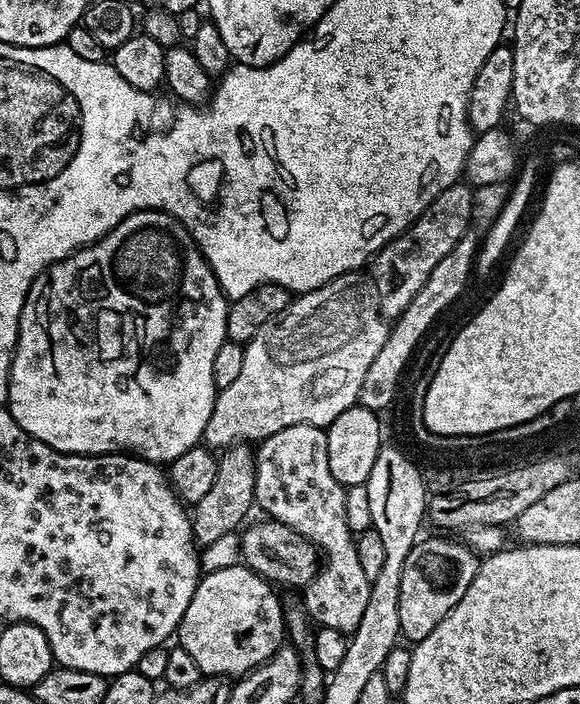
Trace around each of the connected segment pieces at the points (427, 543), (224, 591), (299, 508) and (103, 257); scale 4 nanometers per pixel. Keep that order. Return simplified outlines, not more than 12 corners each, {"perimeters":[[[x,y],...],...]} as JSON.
{"perimeters":[[[424,538],[406,554],[400,635],[426,638],[462,602],[481,557]],[[243,563],[203,573],[178,629],[208,678],[285,643],[277,589]],[[327,431],[255,449],[254,501],[318,545],[302,607],[350,634],[370,602]],[[169,212],[51,264],[8,413],[79,456],[203,441],[229,297]]]}

